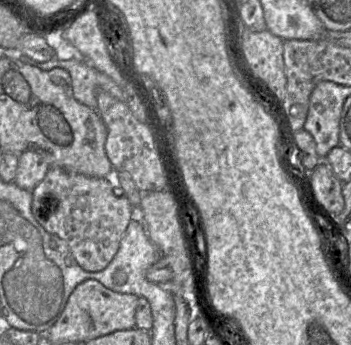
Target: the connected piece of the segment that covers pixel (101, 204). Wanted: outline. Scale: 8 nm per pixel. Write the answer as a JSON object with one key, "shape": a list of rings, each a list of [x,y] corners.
{"shape":[[[51,167],[31,192],[35,219],[47,232],[65,240],[78,265],[88,272],[99,272],[108,266],[119,249],[130,220],[140,219],[140,207],[130,204],[119,183],[112,178],[91,177],[60,167]]]}

